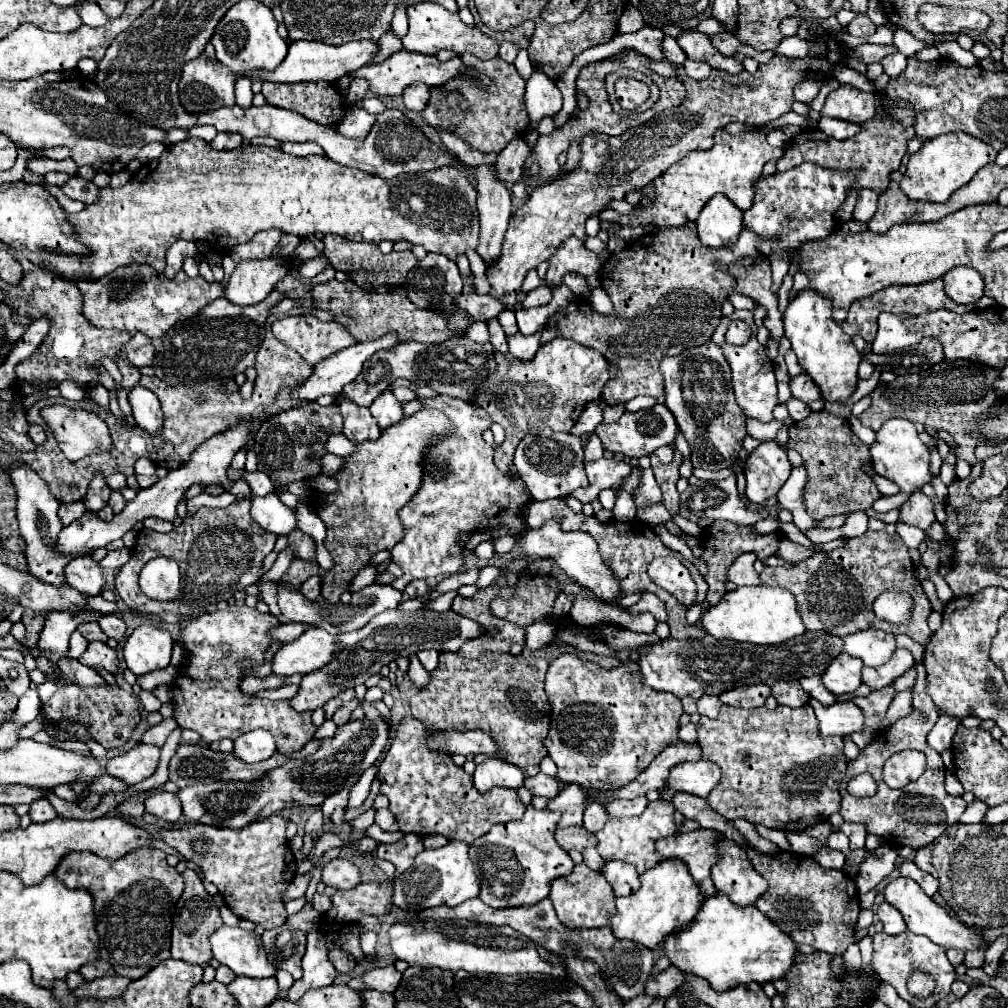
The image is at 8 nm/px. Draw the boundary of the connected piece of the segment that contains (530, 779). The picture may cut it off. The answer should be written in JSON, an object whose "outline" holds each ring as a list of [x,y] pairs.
{"outline":[[[537,774],[537,776],[527,776],[523,786],[533,794],[533,796],[545,796],[545,798],[555,798],[559,794],[559,780],[551,778],[547,774]]]}

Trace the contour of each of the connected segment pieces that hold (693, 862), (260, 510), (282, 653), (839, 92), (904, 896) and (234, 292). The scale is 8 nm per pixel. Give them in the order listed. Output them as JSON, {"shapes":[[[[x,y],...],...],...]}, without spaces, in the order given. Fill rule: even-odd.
{"shapes":[[[[695,830],[687,834],[675,834],[669,838],[661,838],[655,842],[657,854],[661,860],[679,858],[687,864],[689,874],[699,884],[711,876],[711,866],[717,862],[719,852],[715,850],[715,842],[719,836],[709,830]]],[[[275,492],[267,496],[251,498],[251,518],[273,534],[289,534],[297,528],[297,518],[291,508],[287,508]]],[[[307,628],[299,640],[283,644],[273,658],[273,672],[279,676],[307,674],[331,662],[337,650],[337,636],[323,628]]],[[[843,84],[827,96],[821,116],[863,124],[875,116],[875,96],[873,92],[863,92],[849,84]]],[[[897,876],[897,878],[889,878],[885,890],[883,890],[883,896],[885,900],[895,906],[905,922],[907,922],[907,928],[913,932],[913,934],[923,934],[927,936],[931,942],[943,946],[943,948],[959,948],[959,950],[973,950],[977,948],[983,940],[969,932],[965,926],[961,926],[957,920],[949,918],[949,914],[945,912],[945,908],[941,908],[937,902],[933,902],[933,898],[929,898],[921,888],[919,884],[915,884],[915,880],[907,880],[903,876]]],[[[287,258],[241,260],[227,282],[225,298],[239,306],[259,304],[269,296],[275,284],[287,276],[289,268]]]]}

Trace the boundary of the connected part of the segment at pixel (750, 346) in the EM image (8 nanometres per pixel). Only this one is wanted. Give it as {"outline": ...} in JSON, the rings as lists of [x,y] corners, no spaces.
{"outline":[[[735,310],[733,312],[733,318],[739,318],[739,320],[745,320],[753,334],[749,338],[749,342],[745,346],[727,346],[725,342],[725,322],[727,322],[727,316],[721,318],[719,322],[719,328],[713,332],[711,336],[711,342],[719,344],[719,348],[723,348],[723,354],[727,356],[727,362],[731,366],[731,372],[733,372],[733,390],[735,390],[735,398],[737,398],[737,404],[739,408],[743,410],[743,414],[747,418],[757,418],[761,422],[771,422],[773,420],[773,408],[779,404],[777,400],[777,386],[775,386],[775,370],[773,370],[773,362],[769,360],[769,356],[765,354],[765,348],[757,342],[757,324],[753,320],[753,312],[749,310]]]}

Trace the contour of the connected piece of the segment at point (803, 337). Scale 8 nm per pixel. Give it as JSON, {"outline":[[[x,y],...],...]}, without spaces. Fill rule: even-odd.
{"outline":[[[811,288],[799,290],[783,312],[783,324],[785,336],[789,338],[801,368],[821,388],[823,398],[831,402],[847,400],[857,384],[857,366],[861,362],[861,354],[855,350],[851,338],[843,332],[841,324],[833,320],[833,302]]]}

